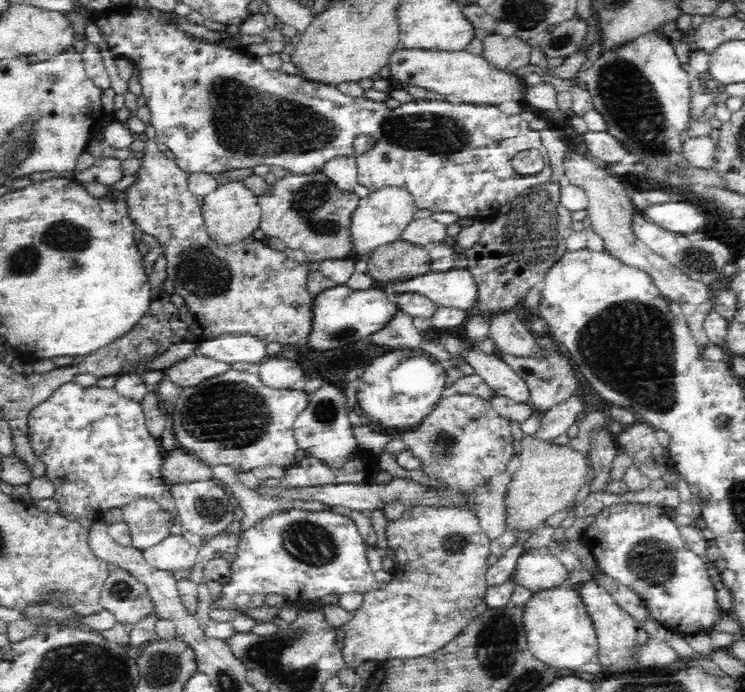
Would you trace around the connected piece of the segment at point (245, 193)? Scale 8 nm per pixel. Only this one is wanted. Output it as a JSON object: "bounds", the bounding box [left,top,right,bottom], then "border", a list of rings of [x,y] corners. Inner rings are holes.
{"bounds":[200,181,261,247],"border":[[[220,181],[216,190],[201,198],[200,202],[204,229],[210,235],[212,243],[220,247],[240,242],[252,236],[252,232],[259,228],[261,210],[256,195],[248,190],[242,181]]]}

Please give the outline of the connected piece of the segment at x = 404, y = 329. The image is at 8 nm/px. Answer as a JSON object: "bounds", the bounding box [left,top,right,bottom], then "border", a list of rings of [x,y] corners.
{"bounds":[370,310,448,358],"border":[[[398,310],[396,314],[376,334],[370,335],[370,342],[374,342],[374,348],[392,348],[392,346],[420,346],[436,356],[448,358],[445,346],[438,341],[428,342],[420,336],[420,332],[414,328],[410,315]]]}

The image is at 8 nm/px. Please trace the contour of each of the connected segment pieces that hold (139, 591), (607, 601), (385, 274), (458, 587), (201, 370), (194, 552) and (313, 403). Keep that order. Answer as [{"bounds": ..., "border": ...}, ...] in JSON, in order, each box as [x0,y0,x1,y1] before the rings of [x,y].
[{"bounds":[101,566,155,624],"border":[[[119,566],[108,572],[101,592],[101,603],[104,609],[115,616],[117,622],[124,624],[142,620],[155,608],[146,585]]]},{"bounds":[573,578,652,675],"border":[[[593,578],[573,585],[578,591],[578,596],[586,605],[586,610],[594,623],[596,635],[598,635],[599,653],[596,661],[602,666],[602,675],[618,674],[626,670],[634,670],[638,665],[632,657],[628,656],[630,648],[640,647],[652,638],[644,629],[643,623],[635,621],[618,603],[608,590],[602,588]]]},{"bounds":[366,238,431,285],"border":[[[401,238],[390,244],[375,248],[375,253],[367,260],[366,272],[374,281],[384,285],[387,282],[408,280],[428,274],[431,272],[431,264],[428,247],[418,246]]]},{"bounds":[341,503,491,669],"border":[[[444,503],[440,505],[411,505],[406,508],[404,514],[401,514],[398,520],[387,524],[385,533],[387,534],[387,544],[390,549],[394,550],[394,556],[396,557],[396,567],[392,573],[392,579],[386,583],[385,588],[372,589],[370,592],[365,593],[363,603],[355,610],[354,618],[341,626],[346,633],[346,636],[343,638],[343,645],[341,645],[344,663],[353,669],[367,660],[378,660],[381,662],[388,659],[418,658],[440,650],[440,648],[451,642],[470,624],[470,620],[476,615],[474,612],[476,604],[482,602],[485,598],[485,592],[489,587],[486,583],[485,574],[489,568],[486,560],[491,554],[489,548],[491,538],[481,529],[479,518],[470,508],[448,507]]]},{"bounds":[164,355,232,389],"border":[[[191,355],[189,358],[176,362],[164,370],[165,377],[182,389],[197,386],[208,378],[213,378],[231,370],[232,366],[201,355]]]},{"bounds":[143,535,199,574],"border":[[[170,535],[143,551],[144,558],[158,570],[186,574],[198,558],[199,547],[188,543],[181,535]]]},{"bounds":[294,384,357,468],"border":[[[324,384],[309,395],[308,407],[300,413],[294,424],[297,446],[304,450],[307,456],[315,456],[332,468],[340,468],[346,462],[348,454],[357,446],[349,420],[347,397],[341,385]]]}]

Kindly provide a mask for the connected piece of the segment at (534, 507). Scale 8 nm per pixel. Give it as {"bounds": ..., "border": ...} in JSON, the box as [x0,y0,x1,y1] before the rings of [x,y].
{"bounds":[505,435,592,530],"border":[[[528,435],[522,438],[523,451],[520,455],[521,465],[519,469],[511,475],[511,481],[508,483],[506,490],[506,504],[508,508],[505,510],[506,530],[534,530],[544,527],[544,522],[565,508],[571,506],[576,499],[576,495],[582,486],[588,483],[588,473],[592,469],[586,463],[584,453],[568,447],[568,445],[556,445],[548,441],[540,441],[534,435]]]}

